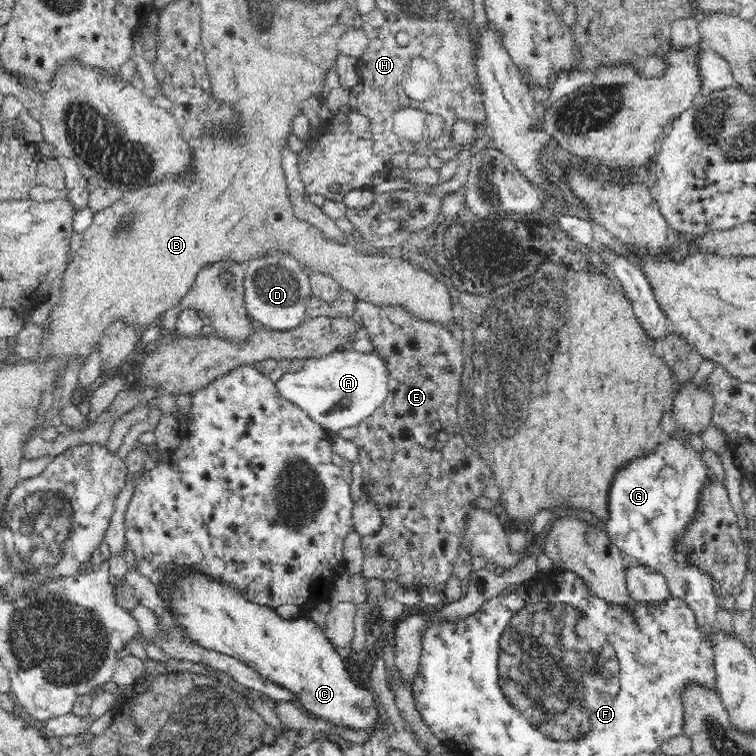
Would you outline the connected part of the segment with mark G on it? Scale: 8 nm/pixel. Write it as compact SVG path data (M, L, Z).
M670 440L667 445L660 443L655 454L641 456L620 469L611 488L611 517L606 533L626 558L651 566L667 578L671 595L692 610L693 628L714 653L719 632L716 629L717 598L712 593L710 579L686 567L682 557L672 551L674 538L694 514L700 484L712 475L696 455L691 448Z

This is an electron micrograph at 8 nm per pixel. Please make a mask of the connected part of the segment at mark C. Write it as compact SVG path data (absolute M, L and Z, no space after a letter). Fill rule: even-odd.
M188 577L187 580L182 580L182 583L182 589L179 590L175 600L167 603L181 610L183 617L178 621L183 622L183 626L187 626L194 639L199 639L206 647L212 647L214 650L238 658L262 677L288 690L294 703L305 713L322 719L328 724L334 724L340 730L372 734L382 725L374 694L358 684L357 673L350 674L346 652L337 650L328 638L325 638L316 623L306 618L284 620L275 609L245 601L240 595L232 592L232 589L228 589L228 586L218 581L210 581L208 577Z

